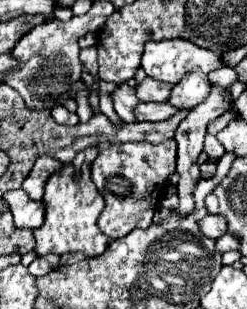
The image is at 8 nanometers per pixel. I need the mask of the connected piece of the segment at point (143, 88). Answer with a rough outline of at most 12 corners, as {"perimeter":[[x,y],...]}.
{"perimeter":[[150,77],[136,85],[140,101],[166,101],[170,83]]}

